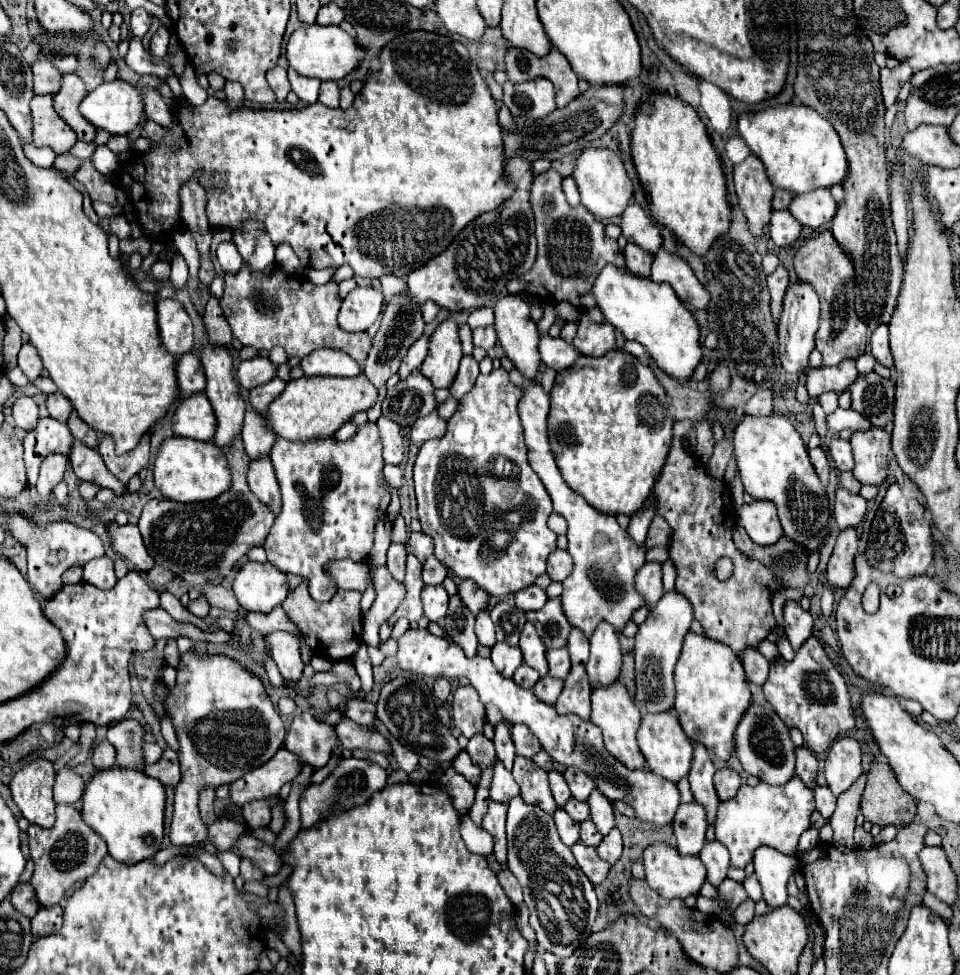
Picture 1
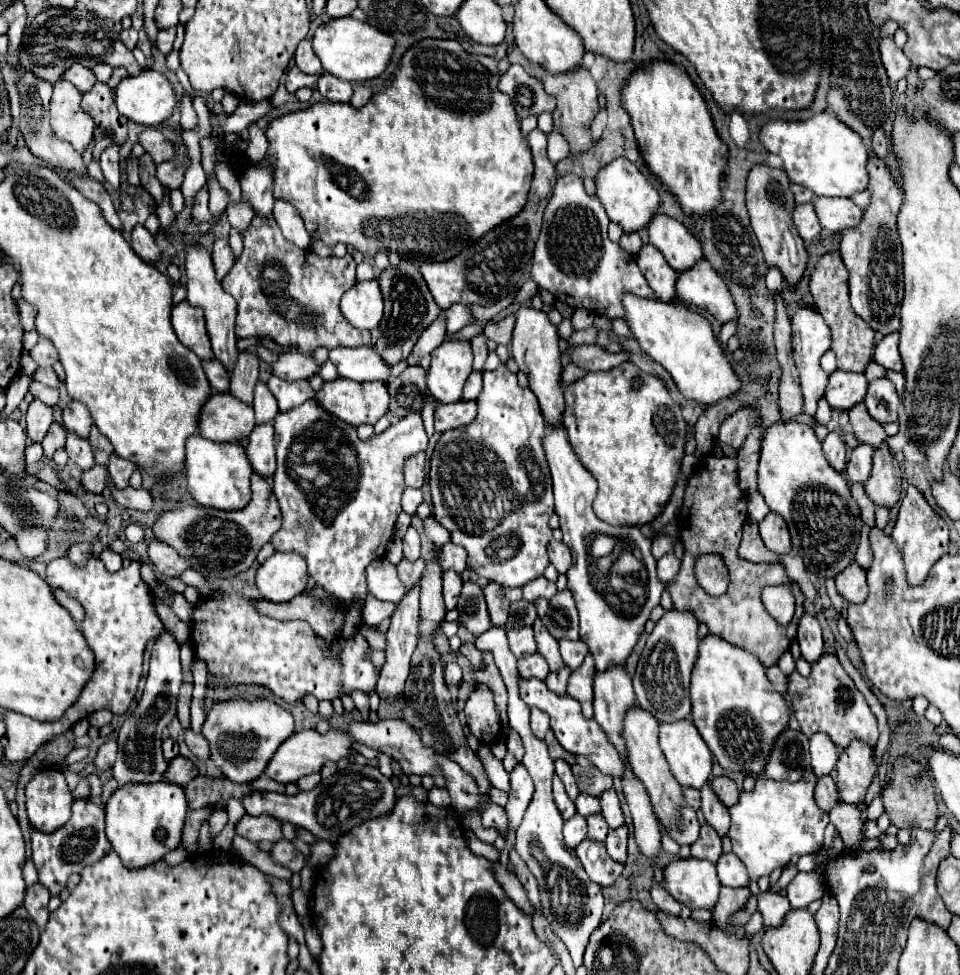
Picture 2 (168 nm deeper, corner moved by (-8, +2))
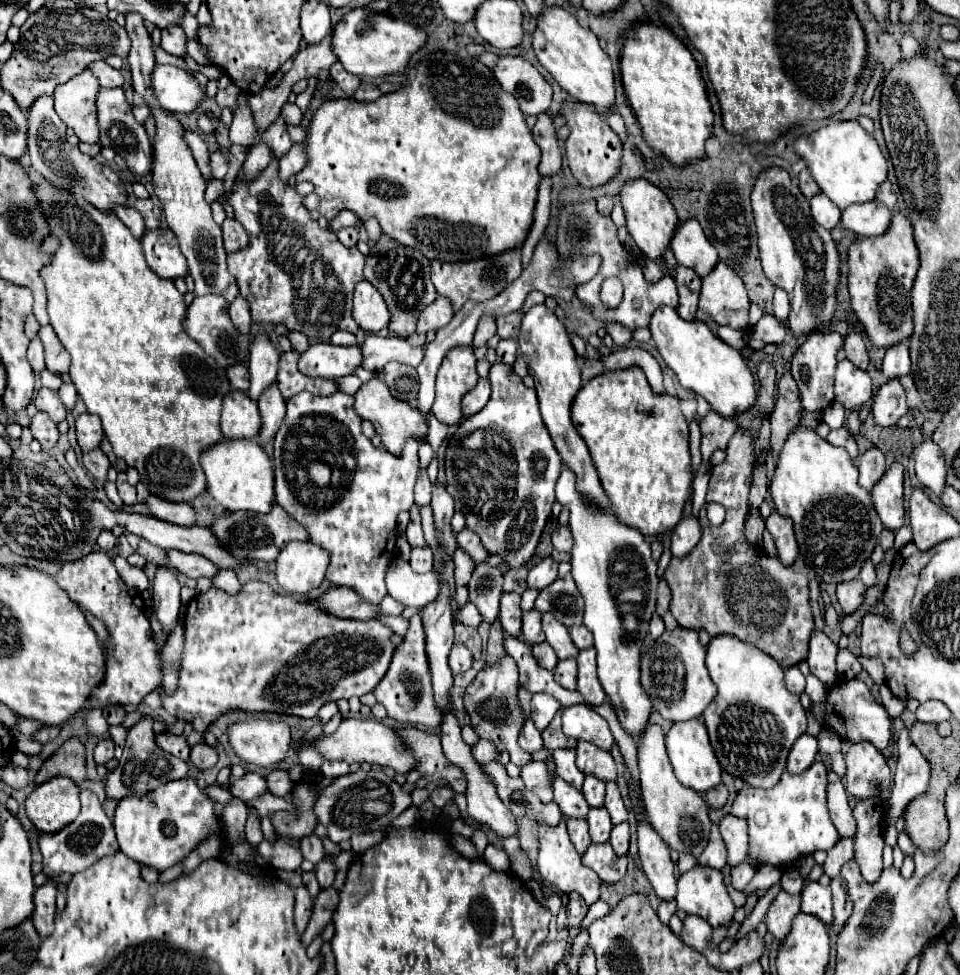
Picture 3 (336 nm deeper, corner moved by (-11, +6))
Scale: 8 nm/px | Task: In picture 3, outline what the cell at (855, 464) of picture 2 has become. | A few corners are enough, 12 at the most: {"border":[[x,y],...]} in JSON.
{"border":[[869,448],[857,460],[859,484],[871,492],[887,470],[879,448]]}

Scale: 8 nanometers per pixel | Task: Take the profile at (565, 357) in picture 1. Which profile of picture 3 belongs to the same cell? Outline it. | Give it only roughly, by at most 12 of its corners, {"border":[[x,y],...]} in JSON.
{"border":[[621,348],[603,362],[607,370],[637,366],[651,390],[667,394],[657,360],[643,348]]}

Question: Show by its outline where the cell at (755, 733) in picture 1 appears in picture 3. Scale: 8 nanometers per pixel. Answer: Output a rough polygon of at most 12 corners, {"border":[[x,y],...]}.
{"border":[[799,736],[787,758],[787,772],[805,772],[815,762],[815,736]]}

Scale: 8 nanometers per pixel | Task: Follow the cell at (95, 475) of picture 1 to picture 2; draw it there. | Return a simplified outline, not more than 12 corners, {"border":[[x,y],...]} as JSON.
{"border":[[128,486],[124,492],[108,488],[114,500],[130,510],[146,512],[152,508],[152,496],[148,490],[134,490]]}

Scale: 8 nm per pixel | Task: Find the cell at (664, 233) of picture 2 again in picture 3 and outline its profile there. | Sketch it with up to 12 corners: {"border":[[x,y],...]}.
{"border":[[697,220],[677,228],[671,250],[701,278],[719,262]]}

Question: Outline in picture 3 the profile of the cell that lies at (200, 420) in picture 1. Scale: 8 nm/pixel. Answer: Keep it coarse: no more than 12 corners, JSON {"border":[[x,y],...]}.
{"border":[[237,390],[223,398],[225,438],[259,436],[257,402]]}

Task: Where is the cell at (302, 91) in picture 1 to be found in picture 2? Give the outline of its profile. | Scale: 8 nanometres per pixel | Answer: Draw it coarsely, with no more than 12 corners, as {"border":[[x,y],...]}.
{"border":[[310,36],[296,48],[296,66],[310,76],[324,72]]}

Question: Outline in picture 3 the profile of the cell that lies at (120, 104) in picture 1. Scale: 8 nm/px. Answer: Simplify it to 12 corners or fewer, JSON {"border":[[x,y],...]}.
{"border":[[157,66],[151,82],[161,108],[193,112],[207,100],[197,78]]}

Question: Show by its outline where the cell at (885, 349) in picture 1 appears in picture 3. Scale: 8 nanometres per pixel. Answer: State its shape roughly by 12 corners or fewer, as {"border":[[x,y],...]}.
{"border":[[909,344],[887,348],[883,374],[899,378],[909,374]]}

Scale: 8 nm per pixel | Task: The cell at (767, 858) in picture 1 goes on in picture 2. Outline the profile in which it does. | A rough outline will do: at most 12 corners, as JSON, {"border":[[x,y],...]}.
{"border":[[800,872],[786,888],[792,908],[824,896],[816,872]]}

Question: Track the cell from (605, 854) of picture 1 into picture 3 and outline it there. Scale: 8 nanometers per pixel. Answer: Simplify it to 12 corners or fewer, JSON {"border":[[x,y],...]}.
{"border":[[629,822],[613,826],[609,842],[619,856],[629,848]]}

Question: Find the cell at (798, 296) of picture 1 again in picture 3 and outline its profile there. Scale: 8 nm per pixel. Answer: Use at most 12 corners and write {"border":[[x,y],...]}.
{"border":[[835,332],[811,334],[797,348],[791,374],[801,406],[823,412],[833,400]]}

